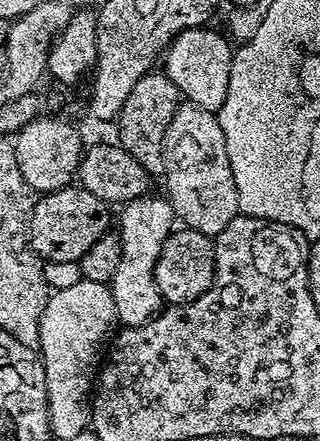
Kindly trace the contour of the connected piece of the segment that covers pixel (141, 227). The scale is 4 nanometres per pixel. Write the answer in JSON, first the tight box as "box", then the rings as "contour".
{"box":[110,194,177,328],"contour":[[[149,194],[131,200],[123,205],[122,214],[120,216],[119,213],[118,216],[118,235],[123,242],[123,254],[117,270],[114,270],[110,287],[116,307],[116,319],[121,325],[130,328],[144,324],[162,308],[156,266],[163,246],[175,231],[177,219],[171,201],[154,196]]]}

